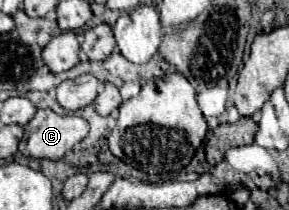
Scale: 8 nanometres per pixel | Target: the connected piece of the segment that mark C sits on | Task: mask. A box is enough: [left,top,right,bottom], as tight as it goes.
[23,109,89,159]

